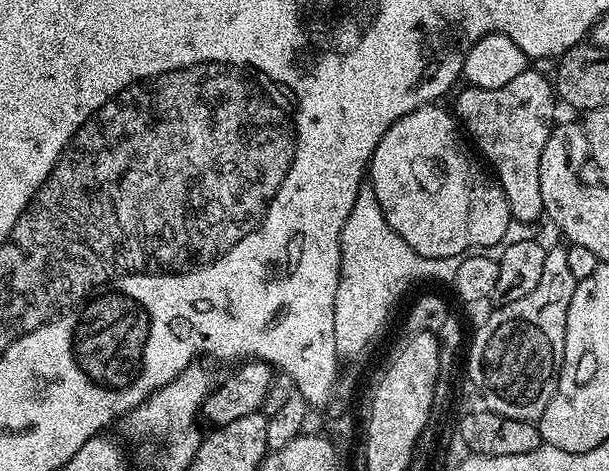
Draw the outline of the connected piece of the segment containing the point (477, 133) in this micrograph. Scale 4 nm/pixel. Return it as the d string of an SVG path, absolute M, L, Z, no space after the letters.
M535 67L526 68L502 87L484 90L468 85L456 97L455 116L479 156L490 169L492 164L491 172L506 195L513 222L536 221L544 217L538 171L542 163L542 147L546 147L546 139L550 139L558 121L556 105L558 98L553 82L549 78L547 81Z

